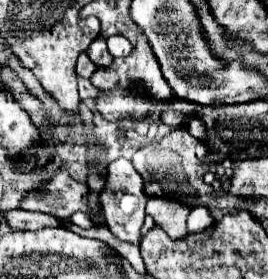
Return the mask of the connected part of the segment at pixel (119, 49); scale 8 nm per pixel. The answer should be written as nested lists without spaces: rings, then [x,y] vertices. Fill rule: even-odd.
[[[113,35],[113,37],[107,37],[107,47],[109,47],[109,53],[113,57],[125,57],[131,53],[131,43],[123,37],[123,35]]]

